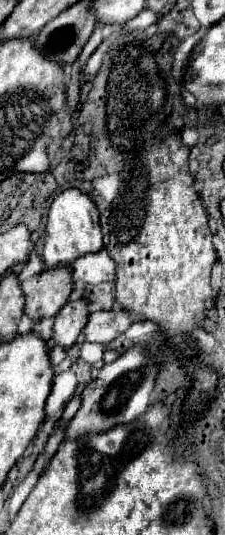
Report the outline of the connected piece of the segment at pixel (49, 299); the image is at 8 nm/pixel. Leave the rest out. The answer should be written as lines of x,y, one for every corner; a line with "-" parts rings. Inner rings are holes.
51,268
21,282
25,294
25,314
31,320
53,318
73,290
71,268

